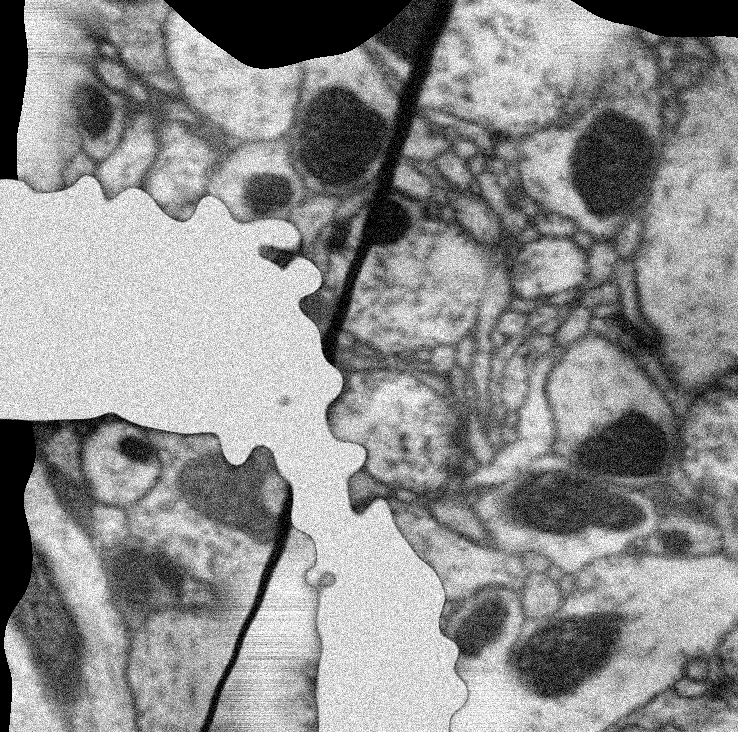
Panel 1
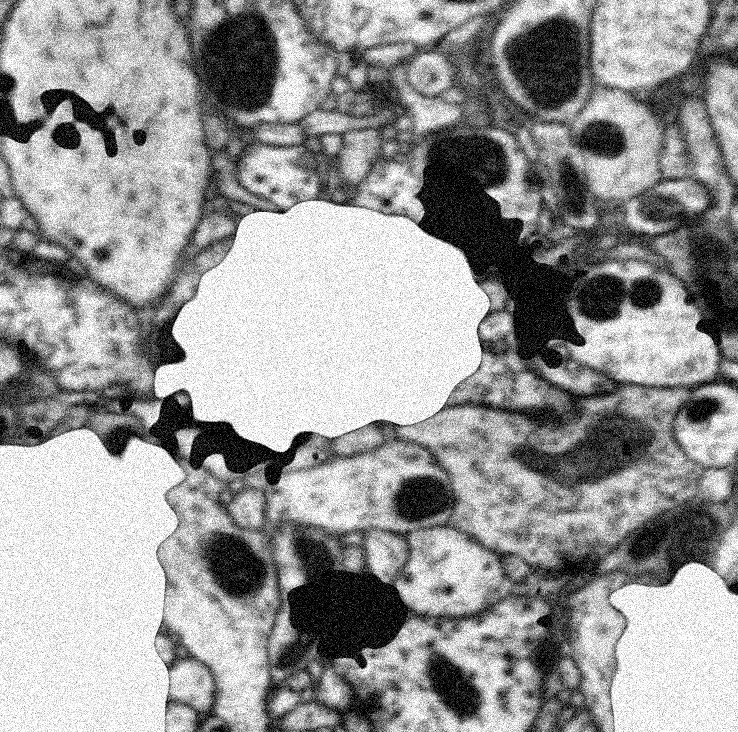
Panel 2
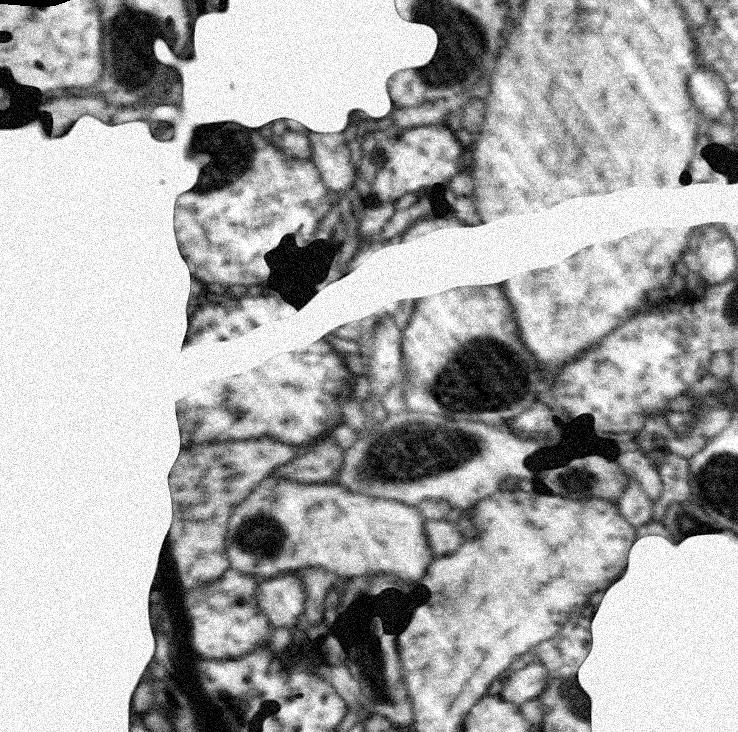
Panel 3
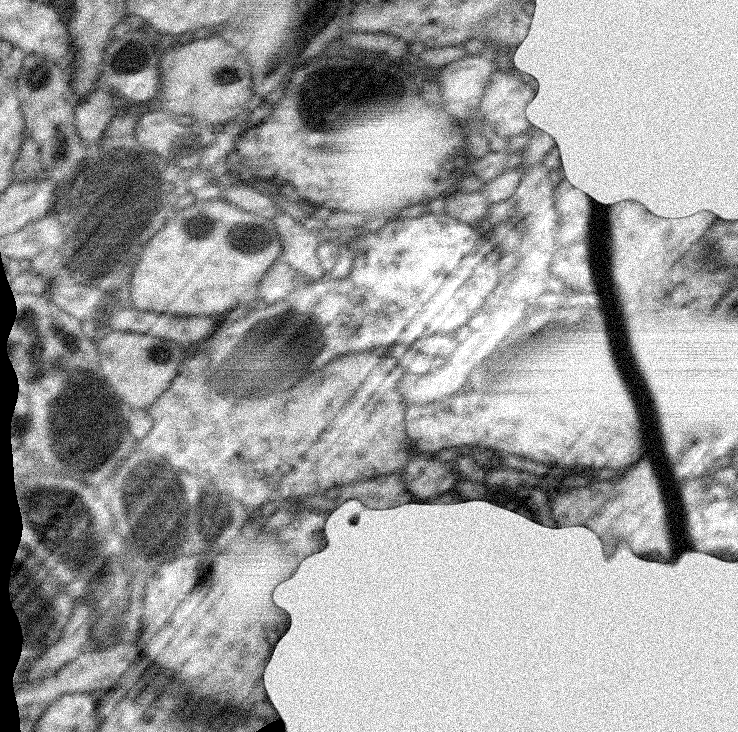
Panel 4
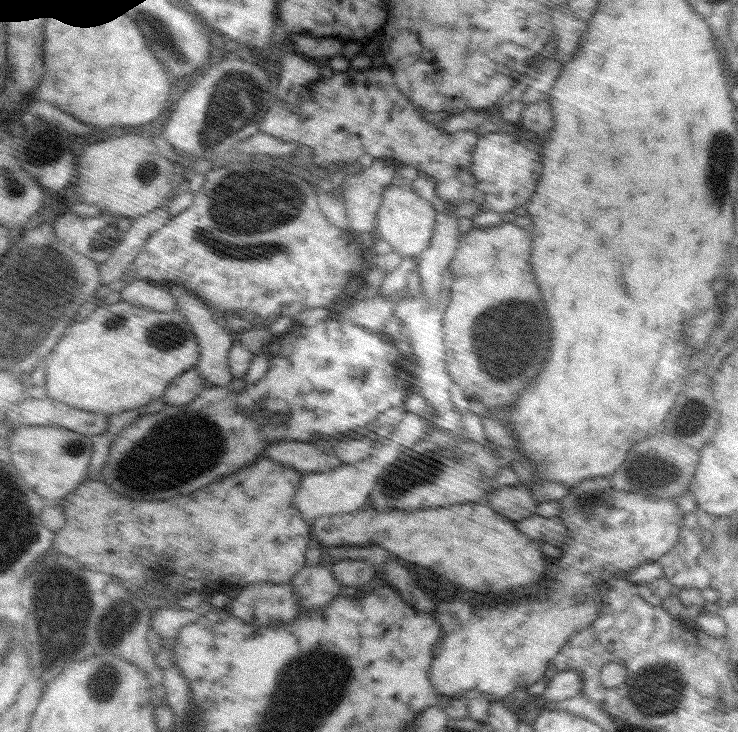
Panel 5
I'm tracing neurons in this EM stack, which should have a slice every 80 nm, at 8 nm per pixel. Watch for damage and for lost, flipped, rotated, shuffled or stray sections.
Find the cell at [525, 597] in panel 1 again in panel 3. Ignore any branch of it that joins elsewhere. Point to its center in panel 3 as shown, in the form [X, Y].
[444, 538]

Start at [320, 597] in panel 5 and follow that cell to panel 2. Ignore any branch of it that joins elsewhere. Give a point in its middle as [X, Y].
[386, 553]

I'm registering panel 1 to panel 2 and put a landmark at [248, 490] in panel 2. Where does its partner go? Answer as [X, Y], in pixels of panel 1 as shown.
[550, 579]

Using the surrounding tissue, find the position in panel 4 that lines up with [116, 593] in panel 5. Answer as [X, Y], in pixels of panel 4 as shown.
[213, 498]

